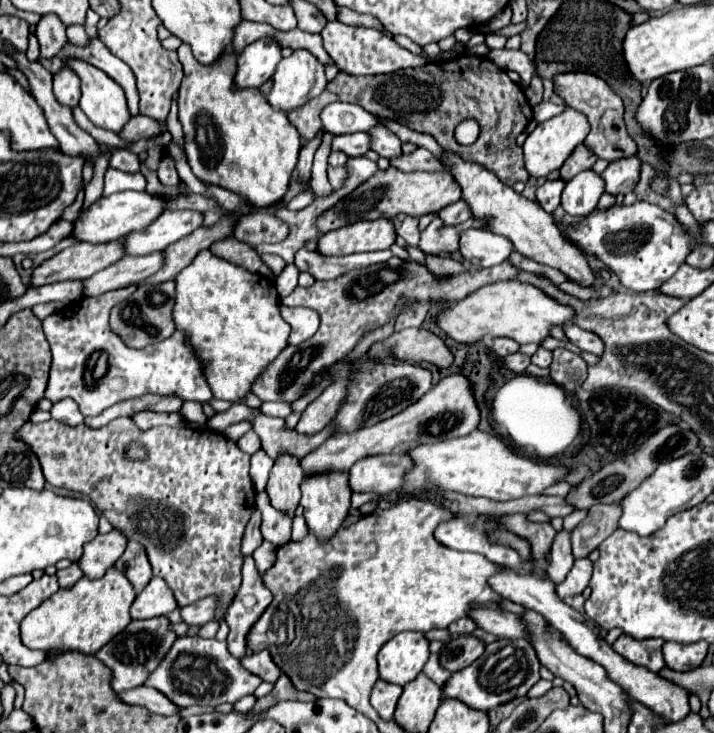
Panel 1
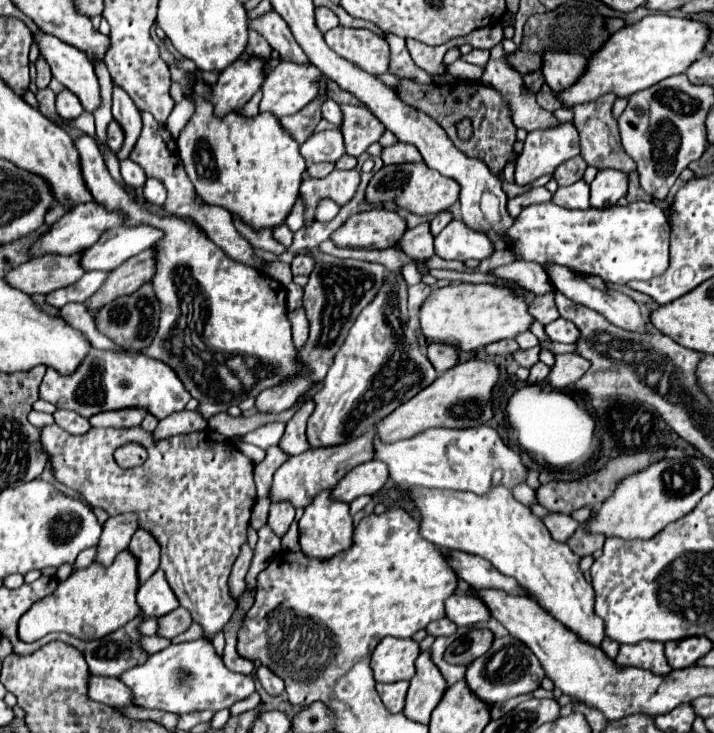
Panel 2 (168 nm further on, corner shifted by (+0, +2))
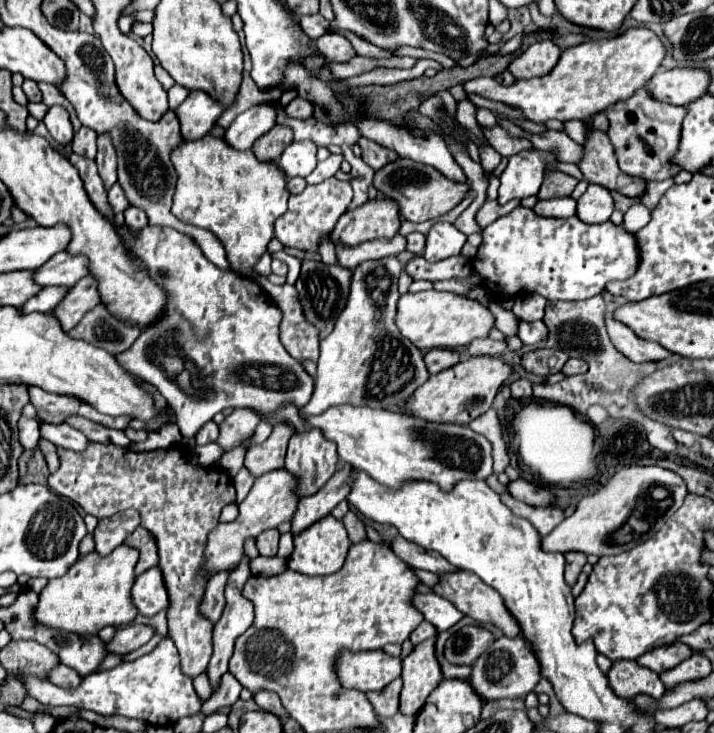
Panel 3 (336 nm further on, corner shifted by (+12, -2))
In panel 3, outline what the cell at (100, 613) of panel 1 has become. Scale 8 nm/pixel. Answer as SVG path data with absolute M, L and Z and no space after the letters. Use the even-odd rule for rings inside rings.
M128 544L118 546L108 556L100 556L98 552L80 556L62 578L48 580L46 588L40 592L36 620L58 630L72 630L76 634L96 634L104 626L120 628L132 624L138 614L130 596L136 580L136 562L138 550Z

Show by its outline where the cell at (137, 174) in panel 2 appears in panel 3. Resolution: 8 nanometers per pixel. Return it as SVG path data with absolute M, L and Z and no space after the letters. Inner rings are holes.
M116 182L116 184L112 186L112 190L108 192L108 204L110 204L114 216L120 214L120 212L124 212L124 210L130 206L128 200L124 198L124 190L120 190L120 184L118 184L118 182Z

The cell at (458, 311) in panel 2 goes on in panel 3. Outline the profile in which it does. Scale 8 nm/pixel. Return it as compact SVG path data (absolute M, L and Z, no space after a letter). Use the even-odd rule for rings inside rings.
M408 292L400 296L396 310L396 326L404 338L408 338L420 350L432 348L464 348L472 338L488 336L490 328L494 328L494 318L486 306L476 300L452 294L452 292Z

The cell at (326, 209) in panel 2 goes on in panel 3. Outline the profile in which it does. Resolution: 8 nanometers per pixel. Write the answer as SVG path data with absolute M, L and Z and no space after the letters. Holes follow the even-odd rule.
M324 238L324 242L320 244L320 260L322 260L324 264L336 264L334 244L332 244L332 242L328 242L326 238Z

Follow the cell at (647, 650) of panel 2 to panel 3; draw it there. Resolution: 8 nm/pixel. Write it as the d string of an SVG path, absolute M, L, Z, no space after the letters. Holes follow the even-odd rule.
M614 662L608 672L608 682L614 694L624 700L632 700L638 694L646 694L658 702L664 694L660 676L638 666L638 662Z

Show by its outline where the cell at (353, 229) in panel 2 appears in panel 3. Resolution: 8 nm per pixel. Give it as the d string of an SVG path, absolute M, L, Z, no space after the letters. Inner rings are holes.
M374 198L340 216L332 242L358 246L374 238L392 238L400 230L400 210L392 198Z

